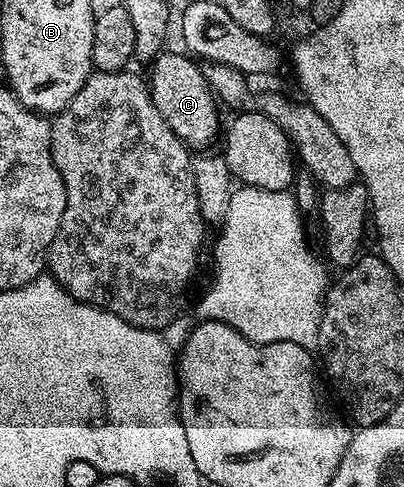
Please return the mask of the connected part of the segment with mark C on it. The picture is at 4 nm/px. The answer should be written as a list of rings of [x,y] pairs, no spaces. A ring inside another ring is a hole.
[[[166,50],[152,61],[153,73],[147,76],[149,93],[153,95],[155,110],[163,114],[163,122],[175,130],[175,134],[190,150],[205,150],[213,139],[218,139],[223,128],[221,116],[217,113],[219,101],[213,88],[207,82],[202,65],[184,51]]]

